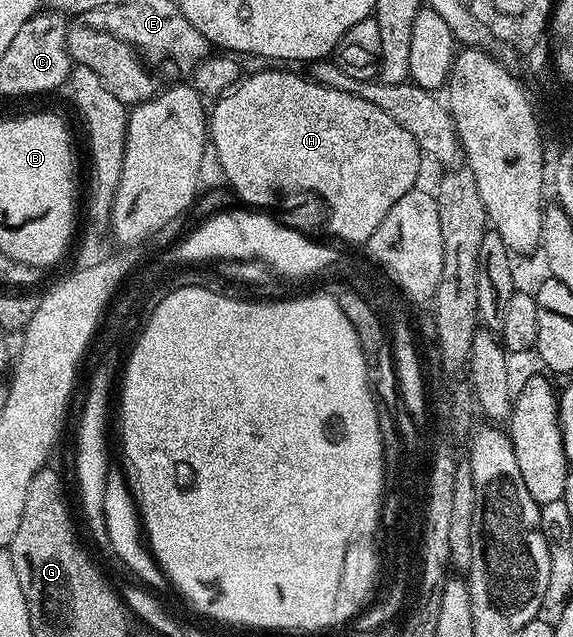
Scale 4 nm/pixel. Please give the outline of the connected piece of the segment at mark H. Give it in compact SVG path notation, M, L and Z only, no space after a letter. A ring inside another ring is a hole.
M254 72L238 81L225 96L217 97L213 101L214 109L211 107L208 112L208 136L212 141L212 152L218 155L218 164L222 167L222 172L226 175L225 183L232 189L233 195L242 199L242 204L249 206L253 200L258 200L258 210L265 209L266 200L274 200L276 193L282 192L282 188L318 188L318 192L326 195L326 200L330 200L332 206L332 227L336 229L336 237L339 241L347 240L350 246L356 246L362 237L369 240L370 235L384 222L384 214L404 198L404 194L411 192L419 183L418 167L424 163L424 157L418 151L416 142L400 122L392 122L380 106L372 106L372 102L364 102L364 98L348 94L344 90L332 90L328 86L319 84L313 78L305 80L302 76L297 76L294 72Z

